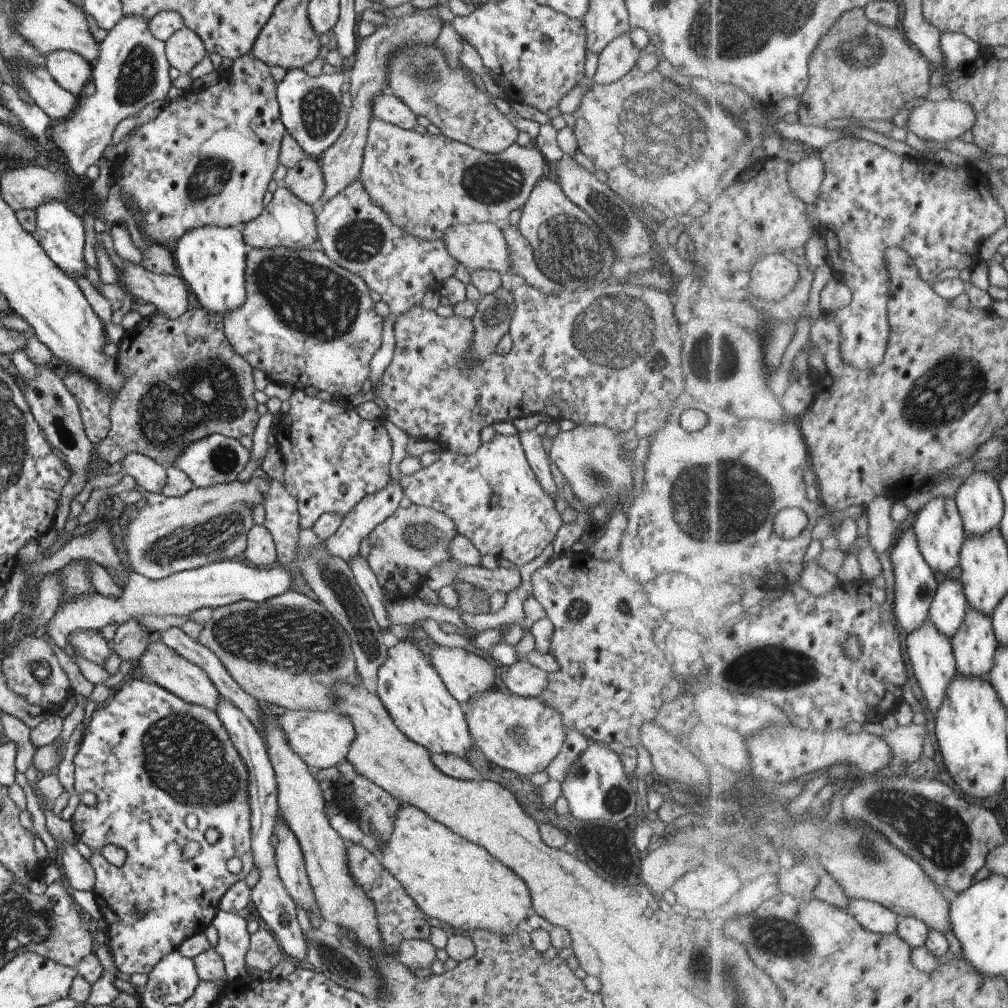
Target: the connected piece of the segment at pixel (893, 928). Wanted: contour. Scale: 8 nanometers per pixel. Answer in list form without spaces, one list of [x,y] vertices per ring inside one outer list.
[[[852,899],[848,911],[865,928],[879,934],[898,934],[899,916],[880,901]]]

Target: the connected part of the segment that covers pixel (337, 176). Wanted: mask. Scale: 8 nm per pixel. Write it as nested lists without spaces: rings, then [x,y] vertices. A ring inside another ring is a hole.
[[[419,12],[419,14],[405,14],[405,16],[397,16],[397,18],[385,18],[383,25],[377,27],[373,34],[367,36],[367,38],[358,38],[356,50],[354,51],[353,66],[349,71],[348,97],[351,100],[351,111],[348,117],[344,117],[346,124],[339,137],[317,160],[324,185],[323,193],[319,199],[321,203],[327,202],[335,194],[348,188],[354,181],[359,180],[366,131],[368,123],[372,119],[370,101],[386,85],[388,58],[396,51],[397,47],[403,47],[405,43],[420,43],[422,46],[427,47],[436,40],[442,27],[442,20],[438,16],[422,14],[422,12]]]

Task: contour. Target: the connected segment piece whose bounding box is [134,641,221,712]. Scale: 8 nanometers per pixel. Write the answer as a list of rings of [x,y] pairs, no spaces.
[[[149,642],[144,649],[144,652],[137,658],[134,663],[134,668],[144,675],[143,679],[149,678],[149,681],[170,694],[181,698],[184,702],[203,706],[214,712],[218,698],[221,697],[215,691],[213,684],[205,675],[205,672],[188,662],[184,657],[177,655],[172,649],[167,648],[165,644],[158,642]]]

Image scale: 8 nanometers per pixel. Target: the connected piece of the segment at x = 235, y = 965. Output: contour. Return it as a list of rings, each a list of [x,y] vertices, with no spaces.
[[[217,910],[210,923],[217,931],[214,952],[224,965],[225,980],[230,982],[246,975],[244,955],[248,950],[246,921],[235,912]]]

